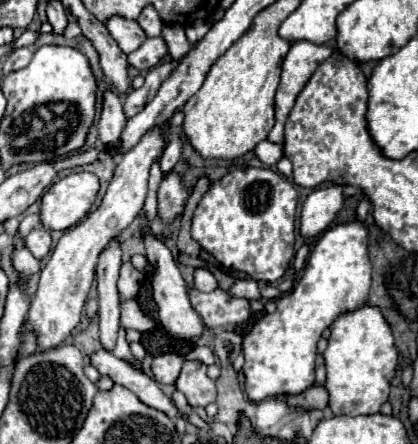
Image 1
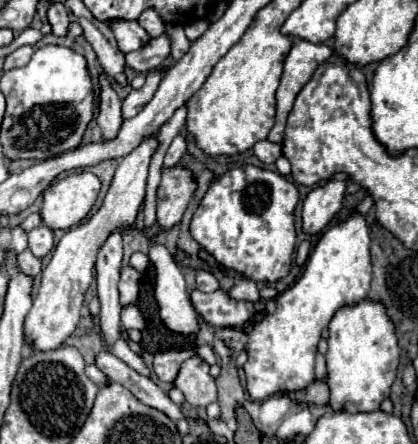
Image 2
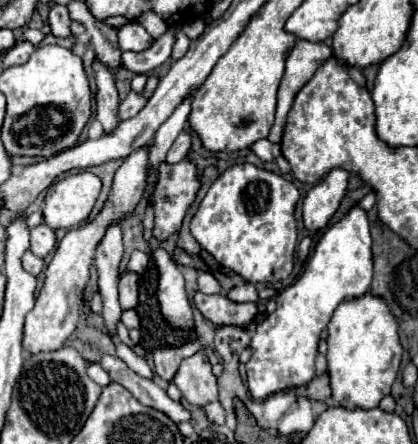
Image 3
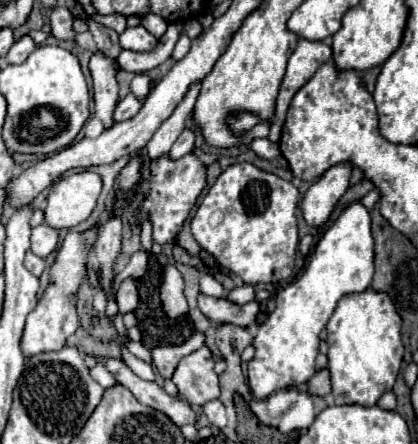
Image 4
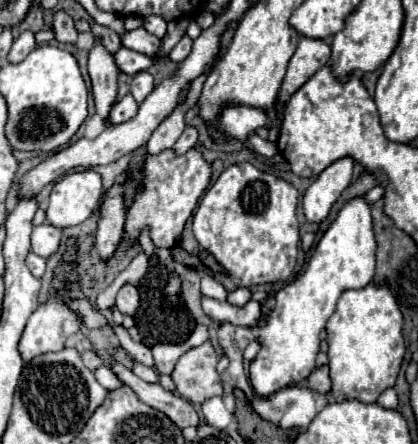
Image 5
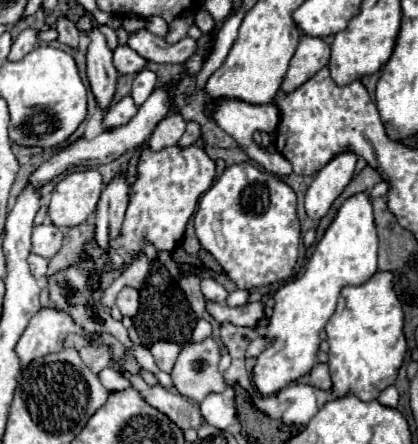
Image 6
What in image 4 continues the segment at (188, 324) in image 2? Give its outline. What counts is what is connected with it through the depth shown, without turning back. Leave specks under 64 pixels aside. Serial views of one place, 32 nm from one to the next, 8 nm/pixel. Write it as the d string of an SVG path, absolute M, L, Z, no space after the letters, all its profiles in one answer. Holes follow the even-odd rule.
M158 258L158 260L164 266L164 282L160 286L160 298L164 304L164 310L168 310L170 316L180 318L182 314L188 314L188 304L182 294L184 280L182 280L180 272L166 262L166 258Z

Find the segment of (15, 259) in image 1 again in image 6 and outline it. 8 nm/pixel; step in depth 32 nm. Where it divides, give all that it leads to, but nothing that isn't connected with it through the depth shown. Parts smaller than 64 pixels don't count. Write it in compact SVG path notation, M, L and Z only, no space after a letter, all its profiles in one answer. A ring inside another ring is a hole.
M30 254L28 256L28 264L30 264L30 272L34 278L44 278L46 276L46 268L48 268L48 260L42 258L42 256L36 256L36 254Z

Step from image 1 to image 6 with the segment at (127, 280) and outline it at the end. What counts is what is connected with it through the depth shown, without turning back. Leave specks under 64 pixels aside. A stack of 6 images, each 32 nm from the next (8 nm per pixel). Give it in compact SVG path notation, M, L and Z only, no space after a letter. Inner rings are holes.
M124 288L116 298L116 306L118 306L122 316L130 316L132 318L138 312L138 290Z

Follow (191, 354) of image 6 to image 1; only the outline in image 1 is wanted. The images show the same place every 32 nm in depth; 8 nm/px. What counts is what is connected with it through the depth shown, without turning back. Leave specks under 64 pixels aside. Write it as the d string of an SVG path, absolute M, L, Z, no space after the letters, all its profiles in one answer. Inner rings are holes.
M186 360L182 372L176 380L176 388L186 396L192 408L208 406L216 400L216 386L214 380L208 378L208 366L198 360Z

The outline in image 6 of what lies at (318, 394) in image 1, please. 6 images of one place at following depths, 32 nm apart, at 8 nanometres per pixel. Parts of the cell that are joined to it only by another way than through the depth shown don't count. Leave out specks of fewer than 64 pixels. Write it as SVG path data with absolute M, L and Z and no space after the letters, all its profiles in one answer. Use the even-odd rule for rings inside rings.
M318 362L314 368L312 368L312 372L310 372L310 376L306 378L312 386L318 386L318 388L330 388L332 386L332 380L330 380L330 374L328 374L328 366L326 364L322 364L322 362Z

